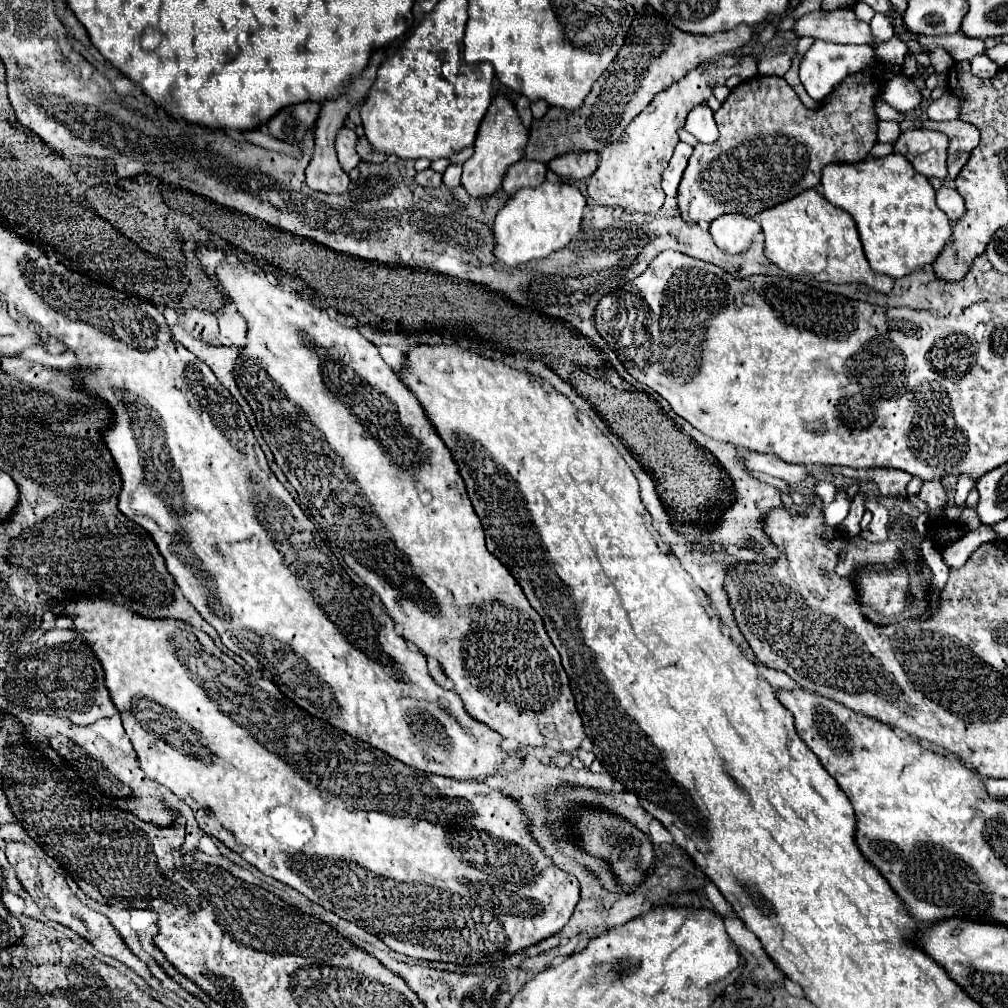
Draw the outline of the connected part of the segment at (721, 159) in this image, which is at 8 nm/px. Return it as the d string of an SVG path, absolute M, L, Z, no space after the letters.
M874 60L870 68L866 70L860 70L858 74L850 74L846 80L842 80L842 84L838 88L834 88L824 100L828 100L828 108L816 108L816 110L808 110L800 98L796 96L796 92L788 86L788 82L784 78L778 78L778 76L754 76L750 80L744 80L740 86L736 86L730 96L722 102L720 110L714 114L714 120L718 124L718 130L720 130L720 136L714 144L696 144L694 146L694 152L688 160L688 168L684 170L684 176L682 176L682 182L680 182L680 188L678 188L678 208L680 212L684 212L690 222L712 222L712 218L718 218L718 214L730 214L730 212L740 212L740 214L750 214L750 216L756 216L758 212L766 210L766 208L772 208L780 202L786 202L790 198L794 198L796 194L808 190L808 188L816 188L820 184L820 172L826 164L830 162L858 162L858 160L864 160L872 146L878 142L876 138L876 130L878 130L878 116L874 112L874 102L876 98L882 94L882 88L886 84L888 78L884 78L886 70L884 70L884 64L880 60Z

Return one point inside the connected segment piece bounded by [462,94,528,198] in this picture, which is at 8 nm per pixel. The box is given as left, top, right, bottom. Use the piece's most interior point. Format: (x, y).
(501, 138)

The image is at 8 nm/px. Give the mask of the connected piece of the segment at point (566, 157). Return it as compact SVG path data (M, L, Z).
M566 152L548 162L548 166L562 180L576 182L576 180L588 180L596 170L596 162L598 162L598 152Z

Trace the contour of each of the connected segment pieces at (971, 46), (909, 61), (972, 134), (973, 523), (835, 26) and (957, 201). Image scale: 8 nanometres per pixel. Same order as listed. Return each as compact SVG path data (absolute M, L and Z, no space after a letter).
M922 34L916 36L922 46L928 46L930 50L934 48L944 48L956 62L962 60L972 60L976 54L984 52L984 40L968 38L964 34L952 34L952 36L942 36L942 38L926 38Z
M912 52L904 54L904 64L900 66L900 74L908 76L908 78L914 78L918 74L918 62L916 62L916 56Z
M926 120L924 126L932 128L932 130L940 130L950 138L948 174L950 174L950 178L956 178L960 174L960 170L964 168L964 164L968 162L970 152L980 142L978 128L974 124L966 124L962 120L954 120L954 122L932 122L932 120Z
M962 508L960 522L966 526L966 530L974 530L974 528L978 528L982 524L980 518L978 518L978 512L974 508Z
M818 10L800 16L794 22L796 36L812 36L838 44L870 44L872 34L866 22L860 22L850 10L834 10L830 14Z
M942 186L938 192L936 192L936 204L938 208L954 222L956 218L962 216L964 212L964 202L962 202L962 196L950 188L950 186Z

